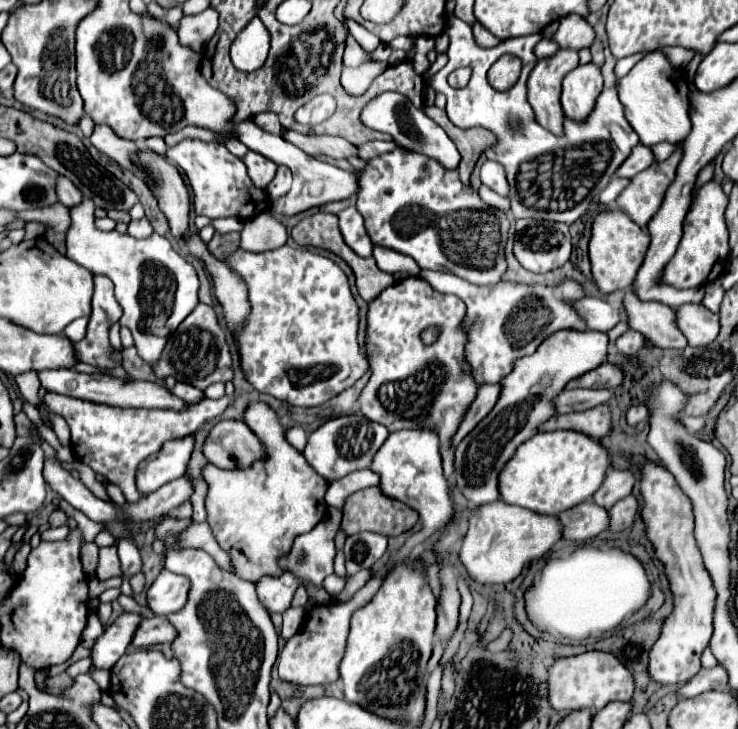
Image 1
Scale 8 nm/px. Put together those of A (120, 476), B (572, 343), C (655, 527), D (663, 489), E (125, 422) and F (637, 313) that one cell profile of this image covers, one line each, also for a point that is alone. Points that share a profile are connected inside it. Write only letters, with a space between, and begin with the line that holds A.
A E
B
C D
F

